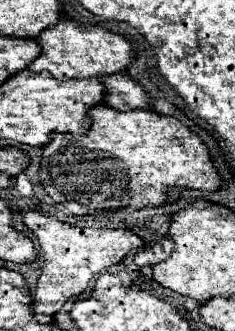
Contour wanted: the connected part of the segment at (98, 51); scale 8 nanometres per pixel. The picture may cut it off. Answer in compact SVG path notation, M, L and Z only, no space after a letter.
M65 17L55 27L41 31L37 43L41 45L43 51L29 65L29 69L35 73L49 71L55 79L87 79L87 77L101 79L101 75L127 71L135 61L135 49L123 35L107 31L97 25L85 27L79 21L71 21Z

